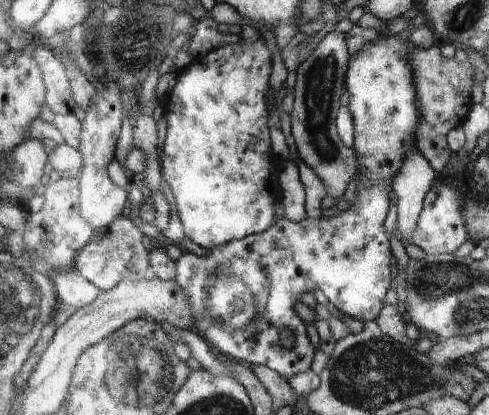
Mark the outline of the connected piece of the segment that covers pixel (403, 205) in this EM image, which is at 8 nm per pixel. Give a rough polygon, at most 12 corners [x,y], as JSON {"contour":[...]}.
{"contour":[[411,148],[391,182],[396,227],[405,242],[438,178],[425,156]]}

